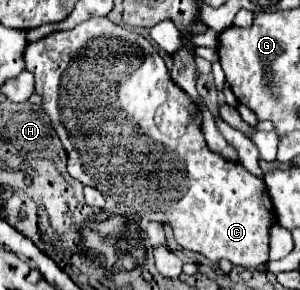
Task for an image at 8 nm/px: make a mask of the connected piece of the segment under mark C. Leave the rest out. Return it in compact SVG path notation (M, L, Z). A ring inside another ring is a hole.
M93 18L93 20L81 22L73 30L53 32L49 36L41 38L41 40L27 42L25 52L23 52L23 60L25 60L25 70L29 70L35 76L35 92L43 98L43 110L51 118L51 124L53 124L57 136L63 142L63 148L67 152L67 172L73 178L77 178L79 182L83 182L85 186L97 188L107 198L107 210L111 210L119 216L133 216L135 214L139 218L151 220L151 222L167 224L167 226L173 228L173 234L175 234L175 240L177 240L179 246L193 250L193 252L199 252L213 262L227 258L237 266L249 268L249 266L257 266L257 264L263 264L263 262L269 260L269 238L271 238L269 232L271 232L271 226L277 222L277 214L275 214L275 208L273 208L273 202L271 202L271 196L267 192L265 182L261 178L253 176L243 164L229 162L229 160L221 158L219 154L213 154L207 148L205 138L201 134L199 108L171 80L163 58L153 50L153 46L141 34L135 34L127 28L121 28L121 26L113 24L109 18Z

